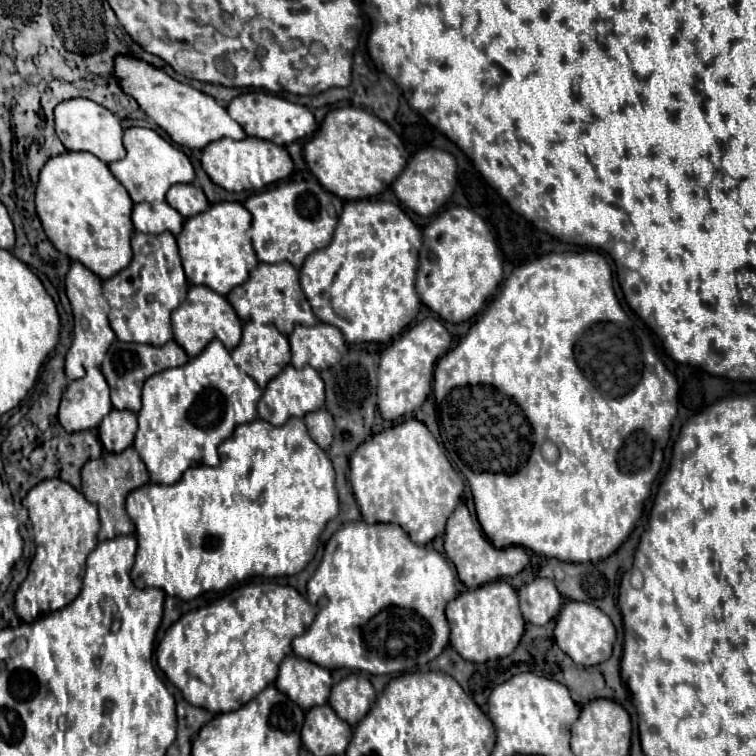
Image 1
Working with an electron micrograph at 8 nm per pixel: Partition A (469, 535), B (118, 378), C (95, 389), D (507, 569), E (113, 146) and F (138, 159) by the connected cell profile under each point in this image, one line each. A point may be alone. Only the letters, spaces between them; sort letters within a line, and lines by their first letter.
A D
B
C
E
F

